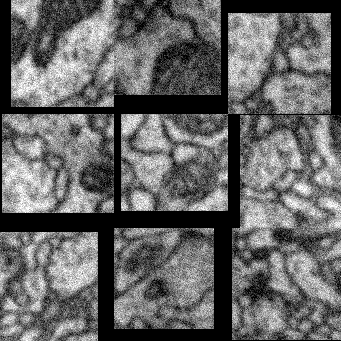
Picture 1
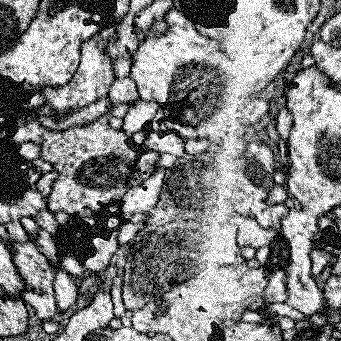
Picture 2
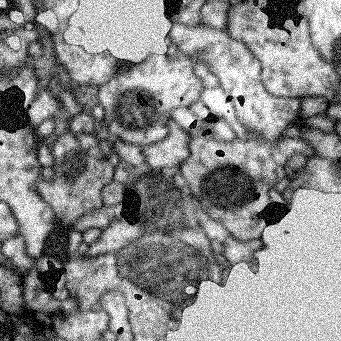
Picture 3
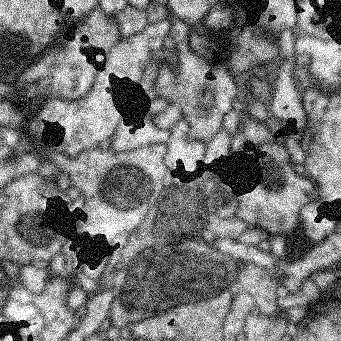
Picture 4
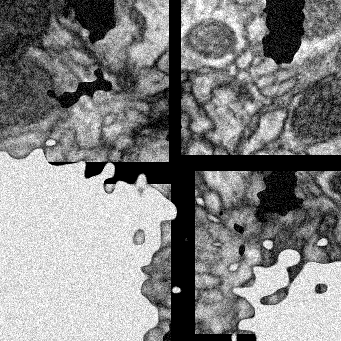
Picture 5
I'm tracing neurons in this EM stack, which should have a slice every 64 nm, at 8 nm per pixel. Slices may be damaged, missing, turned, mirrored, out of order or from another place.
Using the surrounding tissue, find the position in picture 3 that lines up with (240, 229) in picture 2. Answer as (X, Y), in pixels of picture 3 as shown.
(104, 216)

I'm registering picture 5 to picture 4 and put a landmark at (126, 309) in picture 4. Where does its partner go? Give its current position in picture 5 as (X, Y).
(298, 132)

